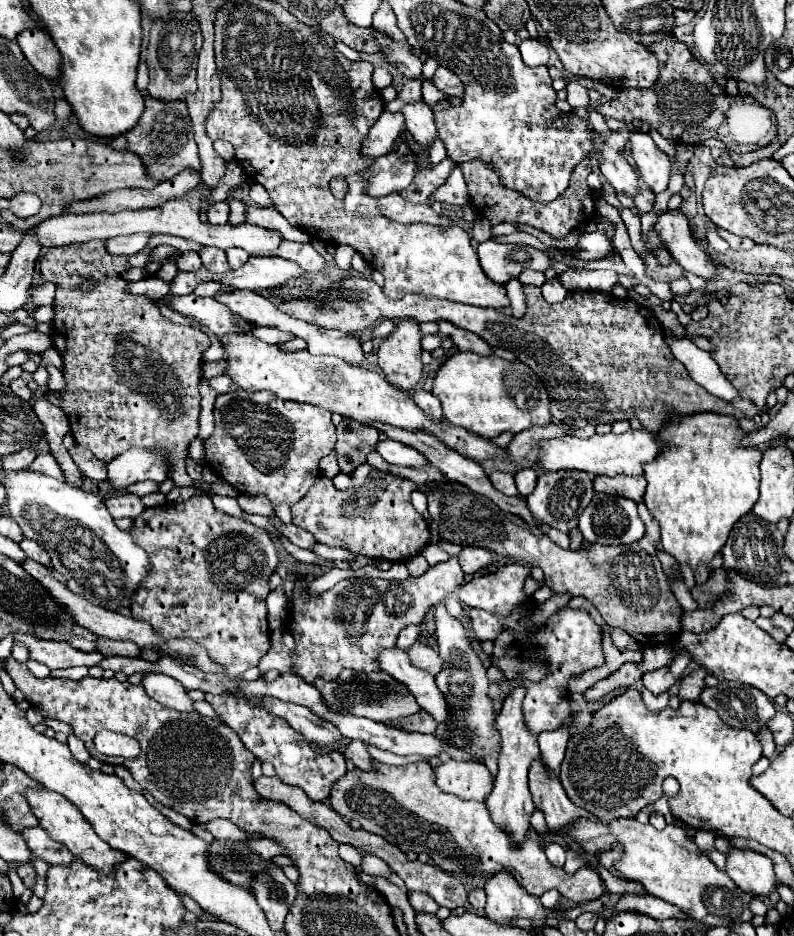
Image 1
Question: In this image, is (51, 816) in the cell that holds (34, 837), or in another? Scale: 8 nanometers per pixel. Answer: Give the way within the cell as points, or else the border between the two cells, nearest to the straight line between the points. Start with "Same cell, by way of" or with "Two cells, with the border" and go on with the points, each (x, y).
Two cells, with the border (39, 825), (47, 831), (47, 834), (53, 840), (69, 848), (74, 857)

